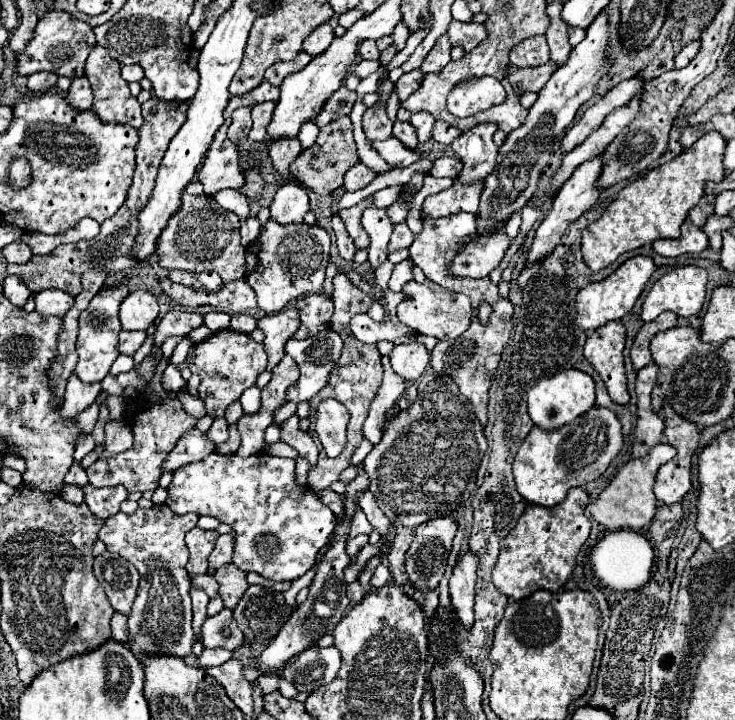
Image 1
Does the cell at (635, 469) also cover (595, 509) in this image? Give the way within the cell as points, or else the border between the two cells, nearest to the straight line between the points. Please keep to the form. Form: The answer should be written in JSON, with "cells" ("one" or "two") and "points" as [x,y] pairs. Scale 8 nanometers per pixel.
{"cells":"one","points":[[622,492]]}

